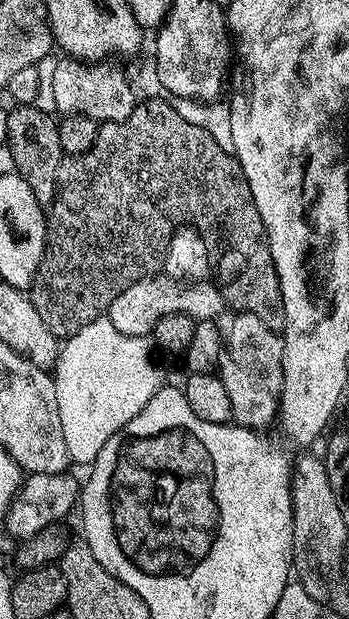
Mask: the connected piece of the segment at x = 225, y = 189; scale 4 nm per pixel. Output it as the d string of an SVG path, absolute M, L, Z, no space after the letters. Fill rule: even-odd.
M146 100L139 103L128 118L124 118L118 124L109 122L103 123L98 129L98 137L88 152L79 156L72 156L63 159L58 171L58 183L54 189L54 200L48 205L46 212L46 249L42 255L40 266L34 275L34 283L28 289L30 300L36 306L36 314L44 318L44 326L52 330L52 334L59 338L70 337L82 326L88 325L94 319L101 317L109 309L110 304L128 286L140 282L144 278L161 273L166 263L166 247L170 245L177 228L189 226L202 235L204 242L210 251L210 259L216 265L216 283L225 307L235 313L247 312L256 314L264 326L275 330L282 330L286 327L284 318L284 298L280 294L280 278L276 274L276 266L272 262L272 250L264 230L264 222L260 218L260 210L256 210L256 202L252 198L252 190L244 178L244 170L235 156L224 151L213 141L207 130L201 129L198 125L186 121L181 116L179 109L173 104L165 104L162 100Z

